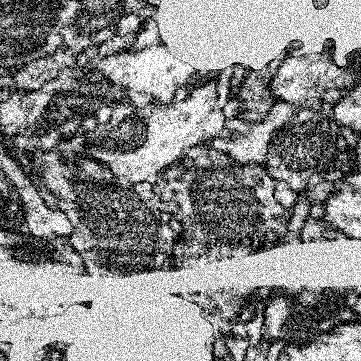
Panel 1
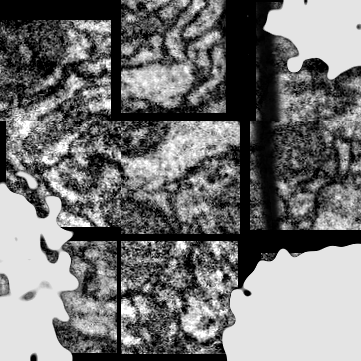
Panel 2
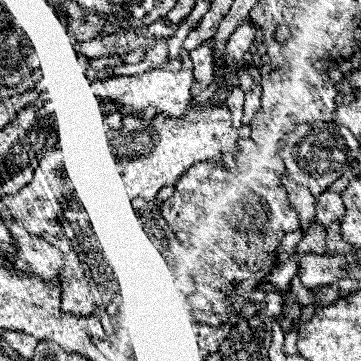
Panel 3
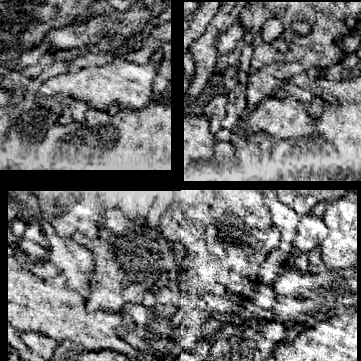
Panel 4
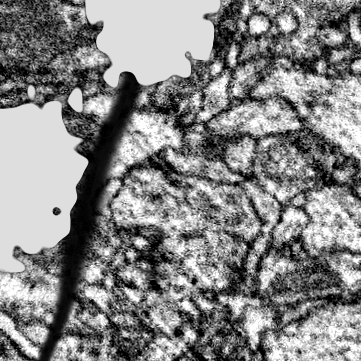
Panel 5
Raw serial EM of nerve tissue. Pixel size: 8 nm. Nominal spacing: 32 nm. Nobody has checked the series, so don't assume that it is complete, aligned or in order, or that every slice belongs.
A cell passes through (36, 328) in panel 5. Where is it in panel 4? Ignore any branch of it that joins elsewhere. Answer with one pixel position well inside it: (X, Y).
(39, 343)

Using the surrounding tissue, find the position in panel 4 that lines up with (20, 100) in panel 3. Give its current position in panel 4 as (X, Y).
(23, 76)

